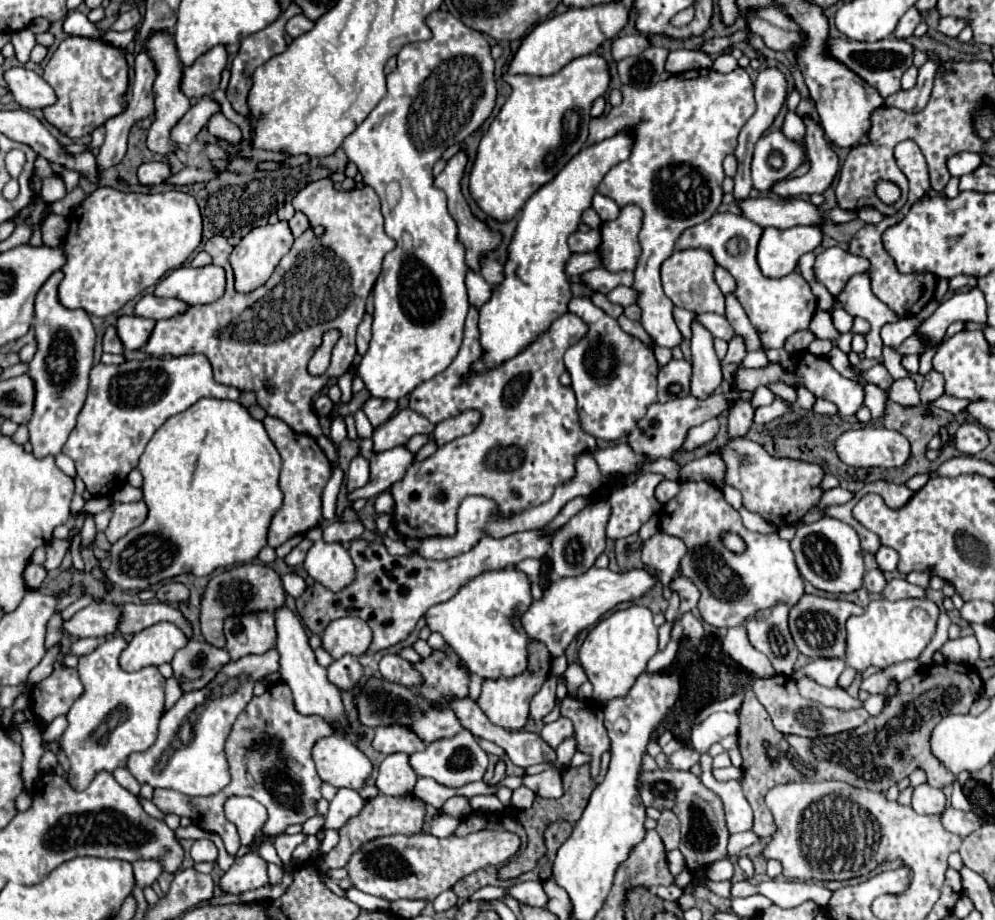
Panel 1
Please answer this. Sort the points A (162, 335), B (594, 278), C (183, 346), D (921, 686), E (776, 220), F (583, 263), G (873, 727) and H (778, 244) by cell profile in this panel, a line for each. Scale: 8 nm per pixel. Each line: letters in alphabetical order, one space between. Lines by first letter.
A C
B
D G
E
F
H

